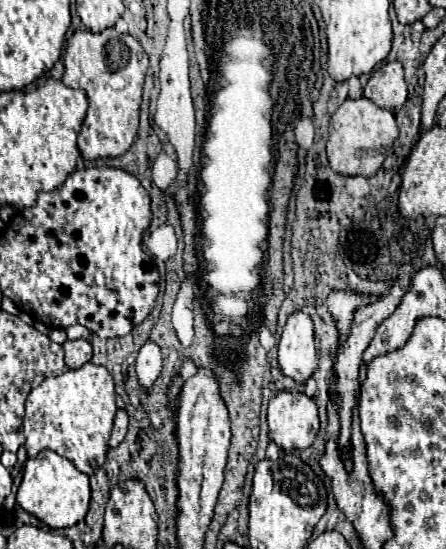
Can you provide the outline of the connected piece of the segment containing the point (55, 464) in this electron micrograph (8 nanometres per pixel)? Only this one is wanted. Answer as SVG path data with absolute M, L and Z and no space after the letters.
M43 450L35 458L27 458L23 480L17 490L17 504L49 528L67 528L81 522L89 510L89 496L89 476L79 472L67 458L53 450Z

